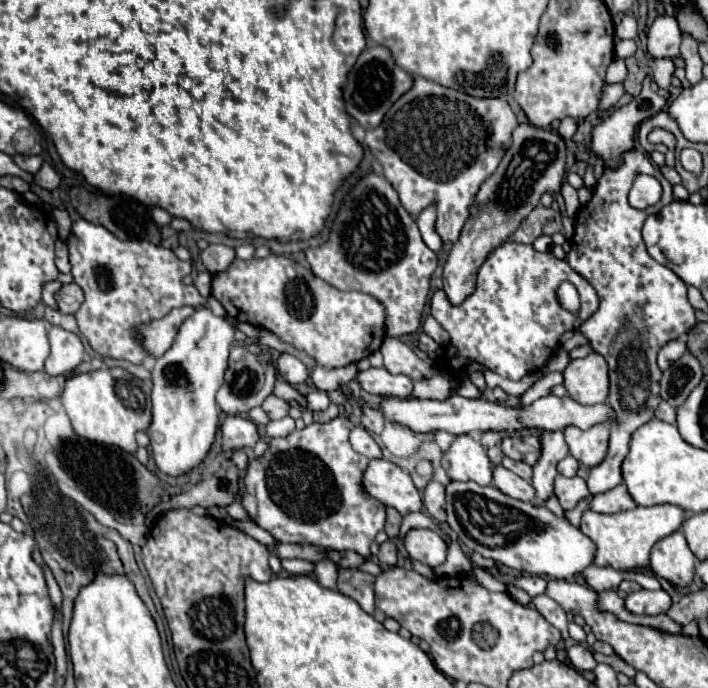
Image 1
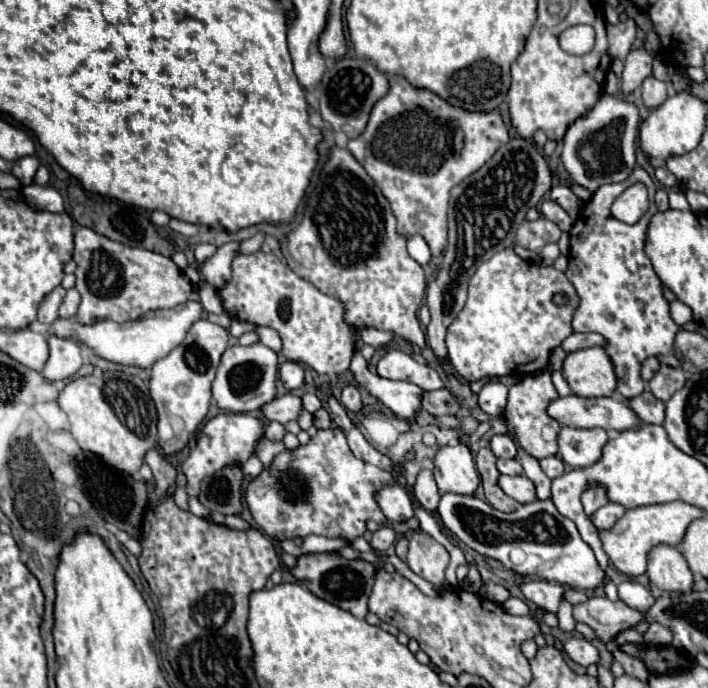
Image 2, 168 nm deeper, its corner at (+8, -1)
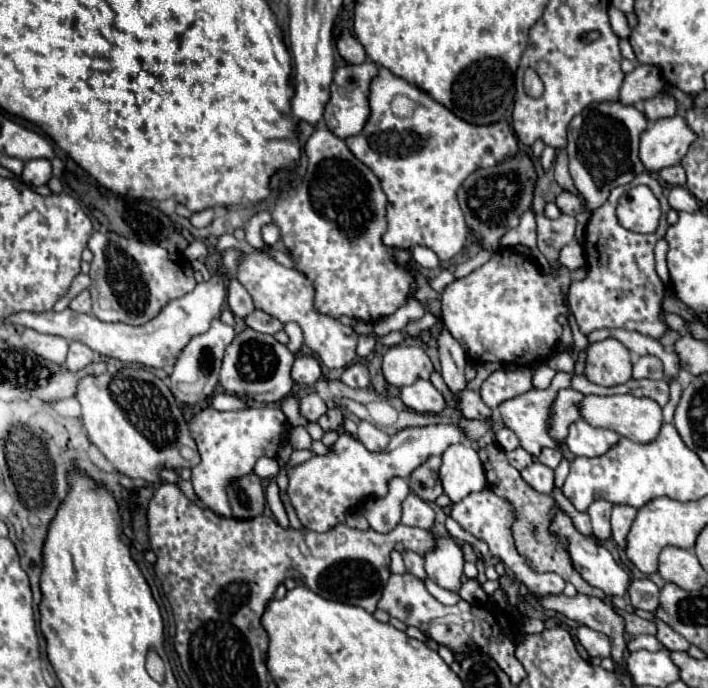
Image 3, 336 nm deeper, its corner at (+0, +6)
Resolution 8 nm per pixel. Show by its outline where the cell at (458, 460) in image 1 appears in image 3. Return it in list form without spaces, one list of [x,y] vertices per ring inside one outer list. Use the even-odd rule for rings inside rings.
[[[468,443],[450,445],[442,453],[440,481],[452,503],[462,501],[474,491],[486,489],[486,473],[476,449]]]

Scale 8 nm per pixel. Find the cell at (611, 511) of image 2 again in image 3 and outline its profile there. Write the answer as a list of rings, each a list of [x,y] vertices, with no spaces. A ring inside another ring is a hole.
[[[616,505],[612,509],[612,539],[620,545],[626,547],[626,537],[628,529],[632,527],[632,521],[636,519],[636,509],[628,505]]]

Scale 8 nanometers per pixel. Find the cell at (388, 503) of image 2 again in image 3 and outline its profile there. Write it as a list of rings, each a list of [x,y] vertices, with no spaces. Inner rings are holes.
[[[410,493],[402,503],[402,525],[420,527],[420,529],[432,529],[434,525],[434,511],[432,507]]]

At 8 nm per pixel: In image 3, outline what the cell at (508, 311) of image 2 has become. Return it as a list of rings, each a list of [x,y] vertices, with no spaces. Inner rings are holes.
[[[496,251],[488,263],[472,271],[468,277],[456,279],[452,285],[444,287],[440,299],[442,323],[452,333],[452,337],[464,347],[466,355],[474,363],[544,363],[562,335],[562,325],[558,323],[558,317],[568,313],[568,309],[562,305],[562,295],[568,291],[568,285],[570,271],[566,267],[560,273],[552,271],[550,275],[546,275],[532,259],[526,259],[512,251],[504,251],[500,257],[500,251]]]

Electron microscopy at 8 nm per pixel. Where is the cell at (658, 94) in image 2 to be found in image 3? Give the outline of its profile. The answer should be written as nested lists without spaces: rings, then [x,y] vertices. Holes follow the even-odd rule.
[[[656,95],[644,103],[644,115],[648,117],[648,121],[658,121],[662,117],[674,117],[676,101],[666,95]]]

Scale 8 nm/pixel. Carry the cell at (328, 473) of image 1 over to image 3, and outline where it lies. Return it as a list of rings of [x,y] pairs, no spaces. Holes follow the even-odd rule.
[[[438,423],[426,427],[406,427],[392,435],[386,449],[372,453],[358,439],[342,433],[328,455],[314,455],[306,463],[288,473],[288,497],[304,527],[312,531],[328,531],[344,523],[344,513],[358,507],[362,499],[384,497],[392,477],[408,477],[430,455],[442,455],[452,443],[466,441],[464,431],[456,423]]]

